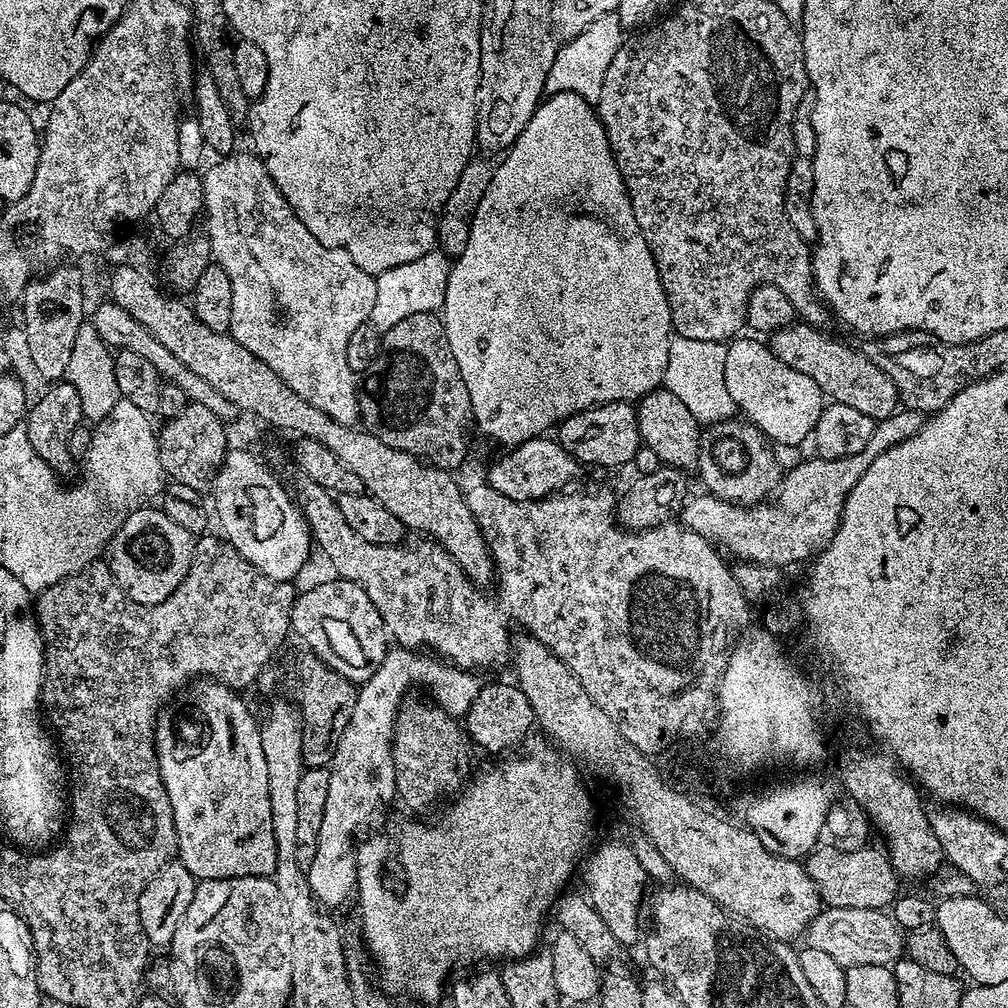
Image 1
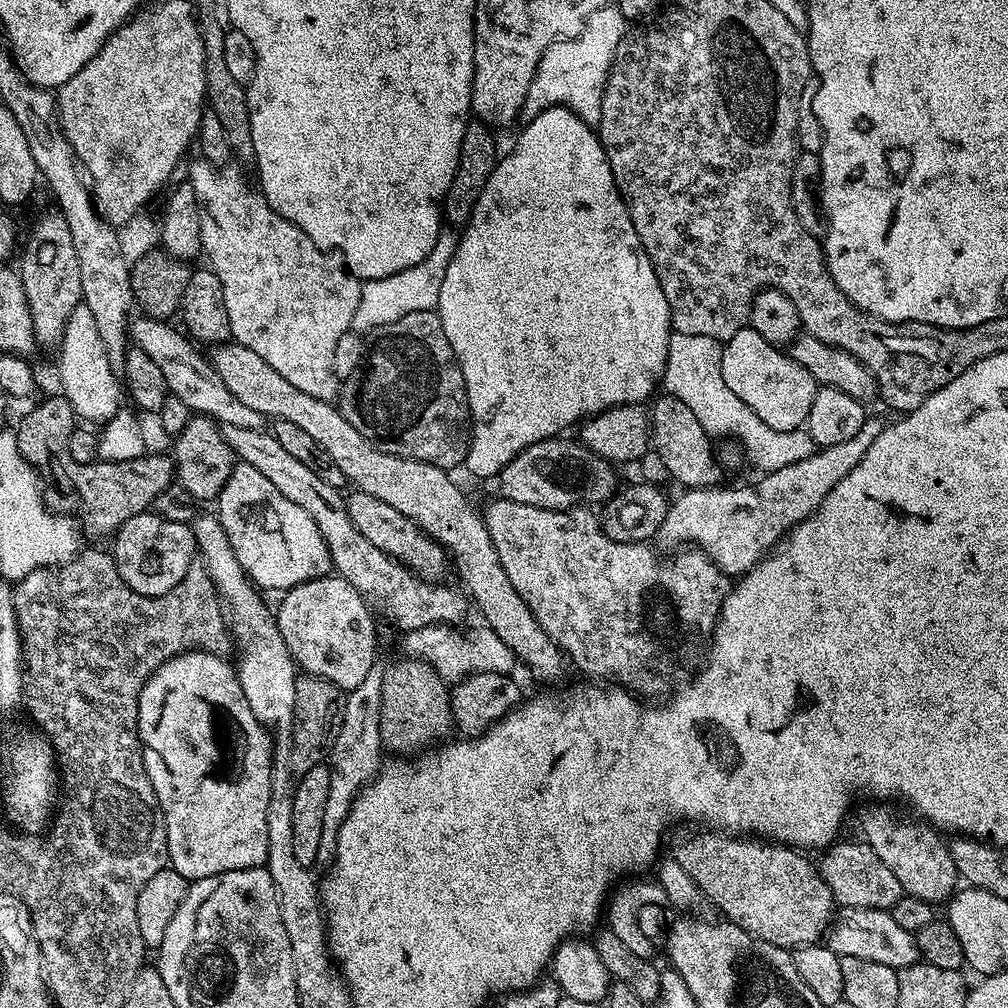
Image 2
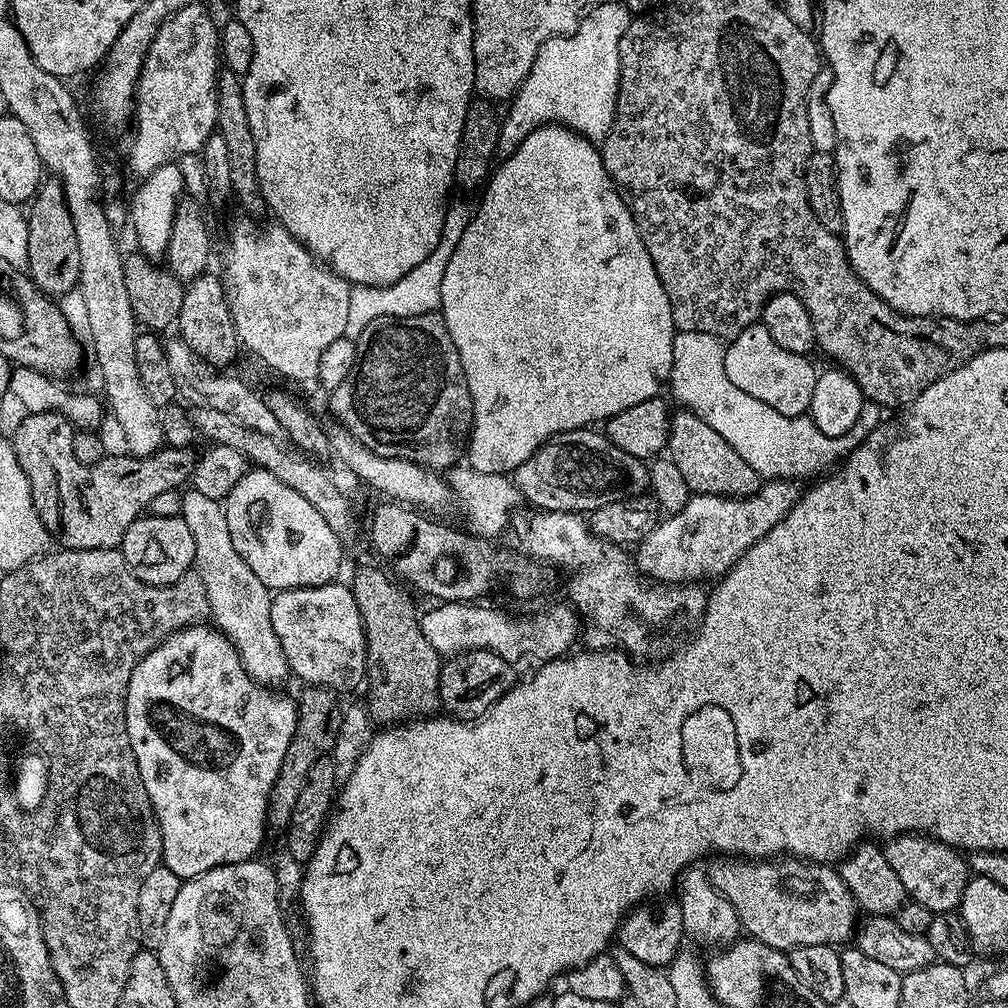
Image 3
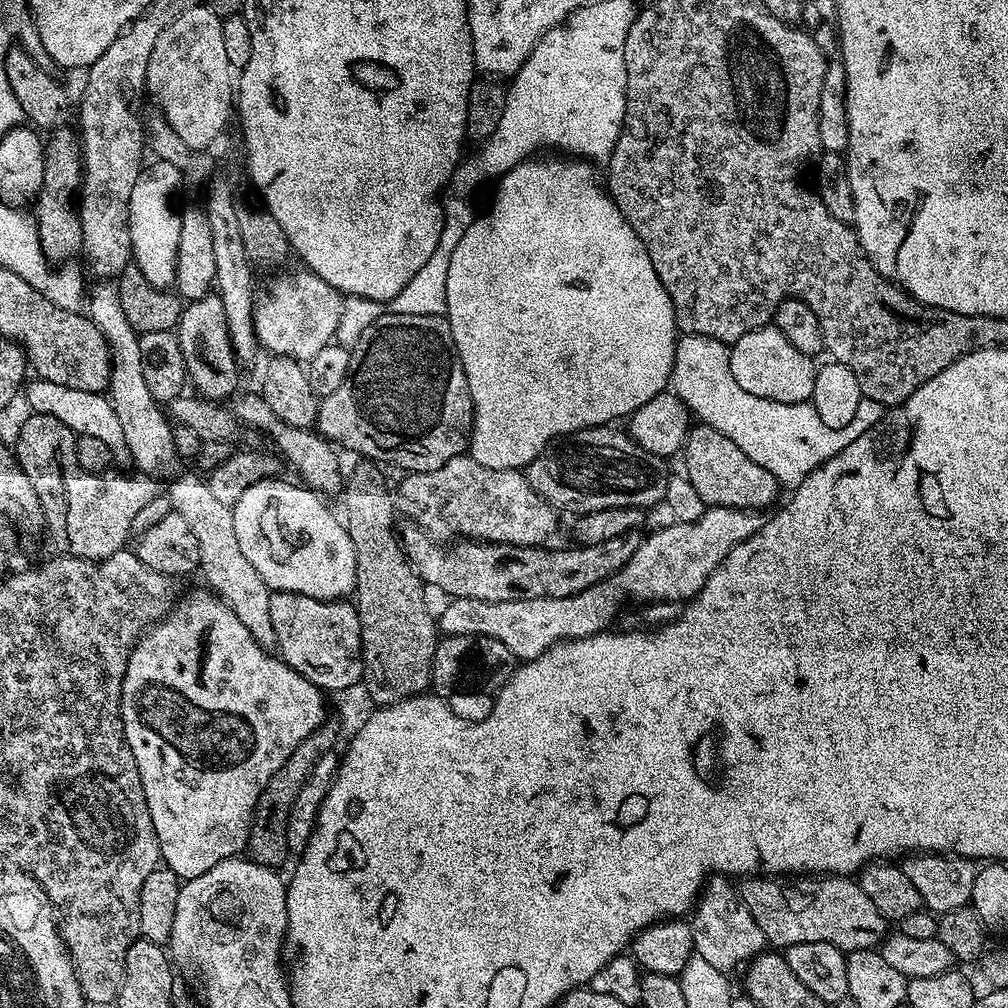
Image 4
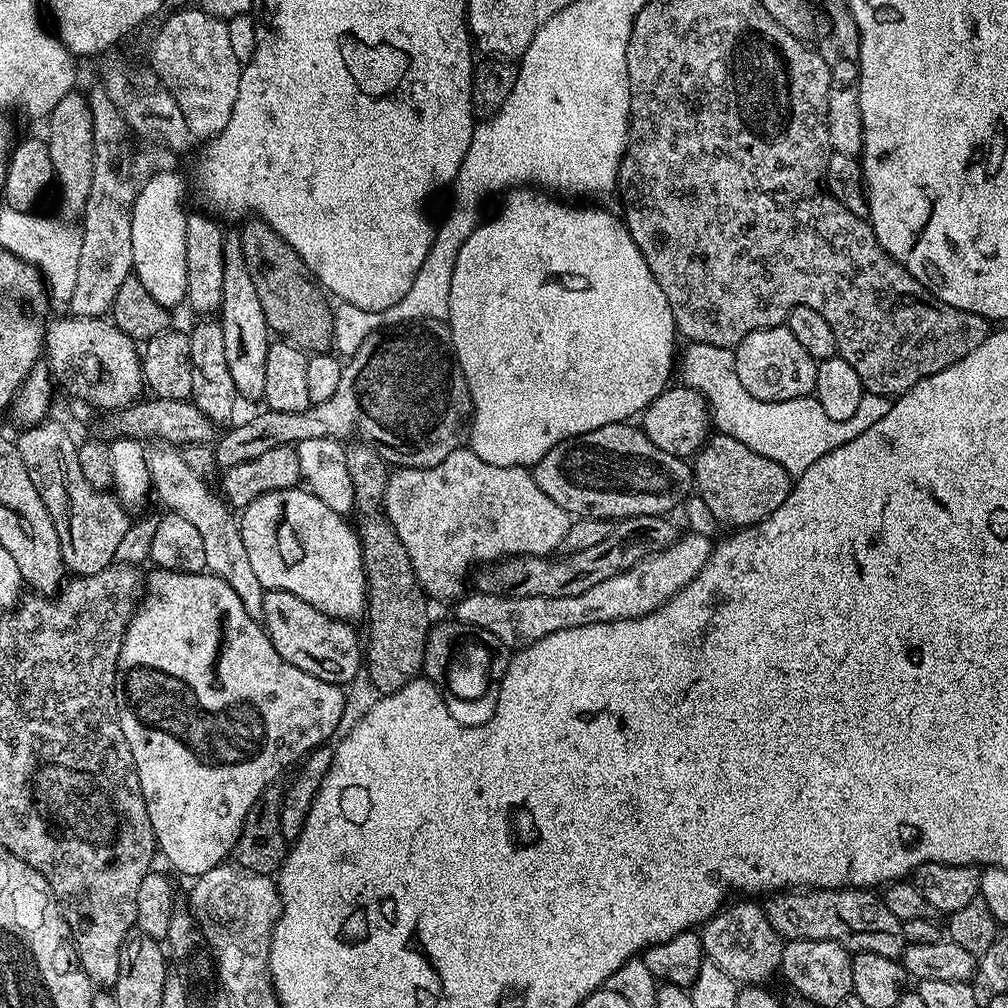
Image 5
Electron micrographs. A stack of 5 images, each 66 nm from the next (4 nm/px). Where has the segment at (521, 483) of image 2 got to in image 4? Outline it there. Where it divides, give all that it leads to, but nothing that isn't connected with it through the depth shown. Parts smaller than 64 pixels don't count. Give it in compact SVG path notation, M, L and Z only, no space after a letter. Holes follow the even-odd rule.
M601 426L598 428L584 428L581 432L572 432L569 436L557 439L555 442L548 445L542 450L542 454L538 454L538 458L534 458L534 462L530 462L526 469L526 475L530 486L537 494L539 494L547 504L552 505L553 509L561 510L565 508L571 514L583 514L585 512L593 512L594 510L610 510L614 506L626 506L627 508L643 508L651 509L651 504L660 504L664 499L666 490L668 489L669 473L664 472L665 461L659 456L652 456L646 450L642 450L642 446L638 446L636 441L628 435L627 431L620 432L616 426Z

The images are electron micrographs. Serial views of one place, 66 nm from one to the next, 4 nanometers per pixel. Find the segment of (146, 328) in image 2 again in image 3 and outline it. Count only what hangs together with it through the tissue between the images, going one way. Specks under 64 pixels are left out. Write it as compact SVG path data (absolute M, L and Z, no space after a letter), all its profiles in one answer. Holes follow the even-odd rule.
M173 338L165 343L165 352L169 363L170 374L174 377L177 395L191 407L208 406L212 410L223 411L225 414L234 416L238 422L252 430L265 434L268 438L283 441L286 438L285 431L278 423L278 418L270 410L267 401L258 396L248 385L229 373L215 370L196 354L183 340Z

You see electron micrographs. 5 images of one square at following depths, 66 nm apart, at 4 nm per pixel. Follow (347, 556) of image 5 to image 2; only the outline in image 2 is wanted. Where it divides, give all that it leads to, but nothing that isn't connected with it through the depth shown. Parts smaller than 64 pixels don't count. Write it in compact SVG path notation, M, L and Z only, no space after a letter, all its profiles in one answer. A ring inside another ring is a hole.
M243 462L237 463L236 467L232 469L226 486L220 491L219 504L218 515L226 530L226 538L230 538L230 546L234 550L242 570L252 578L252 582L257 588L287 590L307 580L314 580L317 576L323 576L332 568L328 547L318 526L314 526L314 518L310 518L310 514L306 514L306 510L302 510L302 506L294 506L294 502L290 502L290 498L282 498L282 494L278 494L278 490L274 486L274 482L270 482L270 478L262 478L262 474L258 474L258 470L254 470L254 466Z

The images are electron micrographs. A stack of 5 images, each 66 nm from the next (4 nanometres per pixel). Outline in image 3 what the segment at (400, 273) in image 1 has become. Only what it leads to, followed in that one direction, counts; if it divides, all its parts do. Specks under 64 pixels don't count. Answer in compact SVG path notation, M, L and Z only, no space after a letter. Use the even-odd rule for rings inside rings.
M453 203L444 213L444 225L442 226L442 238L430 254L410 274L398 278L388 288L371 288L365 284L358 284L353 287L350 294L350 310L346 313L346 330L344 335L355 338L370 326L378 318L410 318L418 314L437 311L442 298L442 277L446 274L446 266L450 266L450 258L462 238L470 219L470 208L464 204Z

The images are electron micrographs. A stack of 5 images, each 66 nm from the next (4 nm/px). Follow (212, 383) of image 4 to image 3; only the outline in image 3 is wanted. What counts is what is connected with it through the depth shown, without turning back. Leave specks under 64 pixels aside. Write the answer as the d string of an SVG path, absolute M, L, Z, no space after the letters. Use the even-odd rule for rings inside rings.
M205 274L189 281L182 298L182 310L178 321L179 339L215 370L224 370L227 364L236 360L236 355L242 352L242 345L236 327L232 311L228 305L228 293L224 287L224 281L219 275Z

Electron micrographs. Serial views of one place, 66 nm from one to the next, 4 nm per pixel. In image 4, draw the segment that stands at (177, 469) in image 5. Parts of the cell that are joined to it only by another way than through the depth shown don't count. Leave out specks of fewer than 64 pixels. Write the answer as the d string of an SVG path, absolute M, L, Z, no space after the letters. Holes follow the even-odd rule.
M100 282L96 289L91 289L86 300L86 315L94 321L98 330L108 343L108 353L112 355L112 378L110 381L110 399L117 412L118 421L122 424L125 444L131 456L131 463L139 471L159 474L168 468L172 460L177 459L174 450L173 425L166 415L165 409L157 404L150 390L146 390L146 378L142 378L142 350L140 336L126 322L126 314L122 310L122 302L118 298L115 283ZM190 470L185 476L176 476L172 481L166 484L166 495L171 504L171 511L182 514L182 518L190 526L194 538L198 541L198 554L200 555L199 575L204 575L204 580L209 589L219 596L220 601L226 606L230 606L230 610L234 610L234 614L238 616L238 622L242 622L242 626L246 626L246 630L250 630L252 637L262 646L275 645L274 626L270 623L270 598L272 592L268 584L262 578L262 574L258 574L258 570L254 570L254 566L250 566L249 560L242 554L242 549L238 546L238 537L234 531L234 514L230 506L225 506L221 500L216 499L216 495L210 490L207 479L203 475L197 474Z

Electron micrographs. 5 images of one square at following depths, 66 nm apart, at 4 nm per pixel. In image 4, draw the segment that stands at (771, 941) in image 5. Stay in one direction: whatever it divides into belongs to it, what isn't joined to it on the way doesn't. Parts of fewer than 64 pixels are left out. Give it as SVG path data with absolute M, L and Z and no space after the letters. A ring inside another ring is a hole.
M713 874L707 877L706 883L690 913L692 925L692 946L695 955L706 958L714 970L725 974L741 964L747 965L765 951L766 941L762 930L758 930L758 922L750 910L740 901L740 893L731 888L729 877L723 874Z

